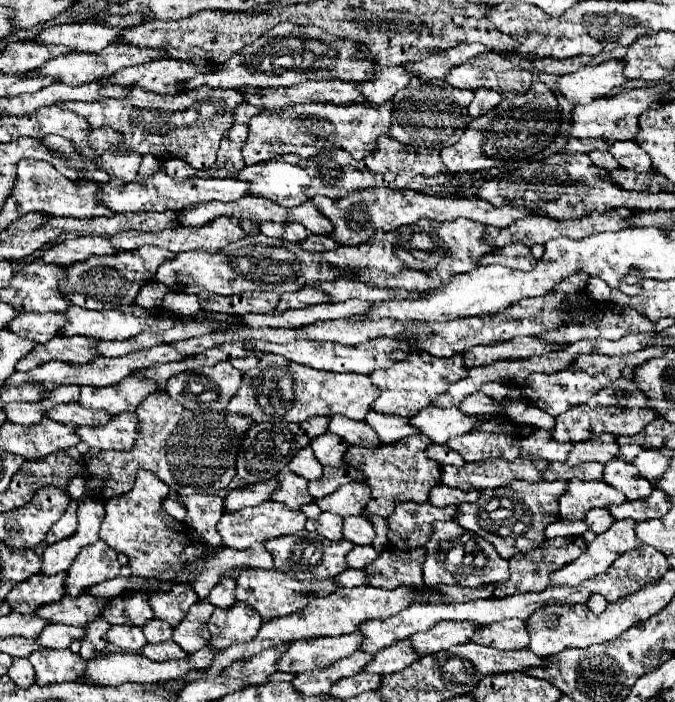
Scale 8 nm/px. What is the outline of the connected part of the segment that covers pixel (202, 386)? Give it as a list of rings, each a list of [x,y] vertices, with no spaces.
[[[219,362],[211,368],[199,368],[199,372],[181,372],[173,378],[169,378],[165,390],[167,394],[177,400],[181,406],[189,408],[189,410],[215,410],[215,412],[223,412],[229,404],[229,400],[237,394],[239,386],[241,386],[241,372],[237,368],[233,368],[229,362]]]

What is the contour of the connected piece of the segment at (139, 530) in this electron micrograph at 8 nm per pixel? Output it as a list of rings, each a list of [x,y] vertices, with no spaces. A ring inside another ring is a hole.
[[[141,470],[137,474],[137,480],[135,480],[135,488],[129,492],[129,494],[123,494],[123,496],[117,496],[117,498],[111,498],[105,502],[105,520],[101,522],[101,540],[107,542],[115,552],[121,552],[129,558],[129,568],[133,572],[133,576],[139,576],[139,578],[157,578],[161,580],[157,588],[151,588],[151,590],[163,590],[163,592],[169,592],[175,584],[183,584],[183,586],[189,586],[189,578],[187,578],[187,570],[197,562],[197,560],[203,560],[207,556],[213,556],[221,546],[213,546],[213,544],[207,544],[203,540],[203,536],[199,536],[193,528],[189,528],[187,524],[183,522],[177,522],[173,516],[169,516],[165,510],[163,510],[163,500],[169,496],[169,486],[163,484],[153,472],[147,472],[147,470]]]

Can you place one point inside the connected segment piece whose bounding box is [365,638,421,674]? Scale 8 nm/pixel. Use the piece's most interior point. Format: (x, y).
(399, 655)

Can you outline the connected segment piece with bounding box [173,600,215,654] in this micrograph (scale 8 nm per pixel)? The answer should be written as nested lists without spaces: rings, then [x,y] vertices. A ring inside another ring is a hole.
[[[207,600],[205,602],[197,602],[197,604],[193,604],[193,610],[189,610],[187,618],[183,618],[183,622],[179,626],[175,626],[173,640],[187,654],[193,654],[193,652],[209,646],[207,622],[209,622],[213,610],[215,608]]]

